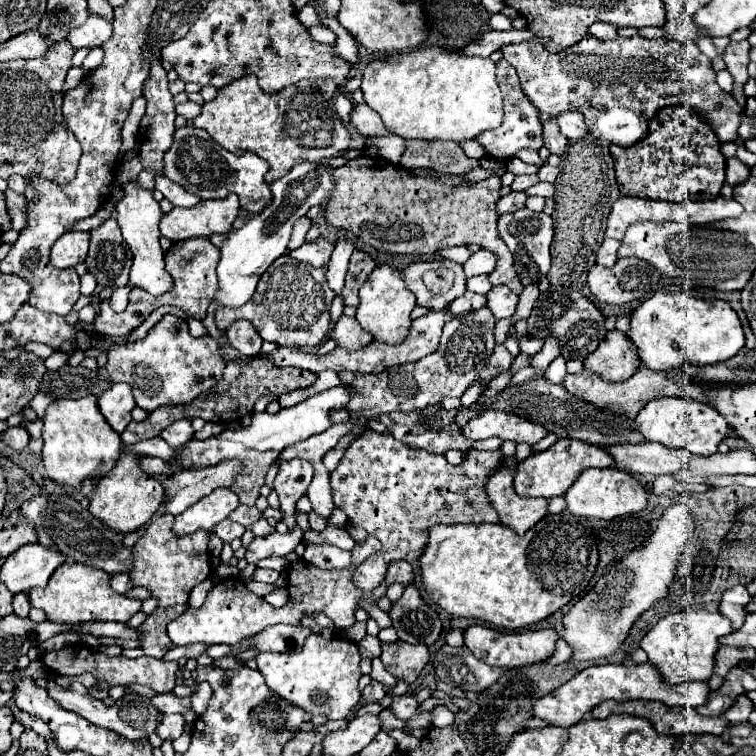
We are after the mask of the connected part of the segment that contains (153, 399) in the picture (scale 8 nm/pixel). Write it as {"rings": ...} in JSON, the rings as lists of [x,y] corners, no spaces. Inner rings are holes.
{"rings":[[[167,314],[147,332],[147,336],[143,340],[137,340],[127,346],[115,346],[107,356],[105,368],[113,382],[127,382],[133,388],[133,396],[135,396],[135,402],[139,408],[143,408],[145,412],[153,412],[165,404],[193,402],[201,392],[207,392],[211,386],[215,386],[219,382],[219,378],[223,376],[225,362],[221,360],[219,346],[211,336],[195,338],[189,334],[187,322],[183,322],[183,320],[179,322],[177,316]]]}

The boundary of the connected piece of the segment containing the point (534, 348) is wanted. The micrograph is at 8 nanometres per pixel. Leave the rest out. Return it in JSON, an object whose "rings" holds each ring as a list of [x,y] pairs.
{"rings":[[[516,336],[519,342],[521,352],[534,356],[538,353],[544,345],[544,342],[540,339],[530,338],[529,336]]]}

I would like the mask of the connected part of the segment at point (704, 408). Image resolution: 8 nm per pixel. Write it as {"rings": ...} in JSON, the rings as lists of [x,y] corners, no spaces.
{"rings":[[[665,396],[665,398],[655,398],[645,404],[645,408],[637,414],[633,426],[649,440],[649,442],[659,442],[669,448],[687,448],[693,454],[701,456],[711,456],[717,452],[719,442],[729,432],[729,426],[725,418],[709,404],[701,404],[689,398],[681,396]]]}

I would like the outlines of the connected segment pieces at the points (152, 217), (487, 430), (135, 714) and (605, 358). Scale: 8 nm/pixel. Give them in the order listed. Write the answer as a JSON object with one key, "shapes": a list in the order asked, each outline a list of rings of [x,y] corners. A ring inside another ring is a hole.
{"shapes":[[[[129,180],[121,188],[123,188],[123,198],[117,202],[115,218],[119,222],[119,228],[123,232],[127,246],[133,252],[133,266],[131,266],[129,282],[133,286],[141,286],[143,290],[147,290],[153,296],[159,296],[159,294],[171,290],[171,286],[173,286],[173,280],[165,270],[163,250],[159,246],[159,220],[161,220],[163,212],[159,210],[159,202],[153,198],[153,192],[141,188],[137,180]]],[[[489,408],[481,412],[479,416],[471,418],[463,426],[463,434],[469,440],[483,440],[483,438],[499,436],[503,440],[513,440],[517,444],[519,442],[537,444],[541,438],[547,436],[547,430],[543,430],[543,426],[537,426],[517,414]]],[[[49,678],[49,690],[47,690],[47,692],[49,692],[49,696],[51,696],[53,700],[57,700],[63,708],[73,710],[73,712],[81,714],[85,720],[91,720],[91,722],[97,724],[97,726],[109,728],[109,730],[125,736],[127,740],[133,740],[133,742],[149,738],[149,736],[153,734],[153,730],[157,728],[159,710],[155,710],[155,706],[151,706],[151,698],[141,696],[141,694],[135,694],[135,692],[125,694],[125,696],[119,698],[113,706],[105,706],[101,700],[93,698],[81,682],[75,682],[75,684],[71,684],[69,688],[61,688],[61,686],[55,684],[53,678]],[[121,706],[123,706],[123,710],[121,710]]],[[[611,330],[583,364],[587,370],[597,372],[607,382],[623,382],[641,366],[641,360],[631,338],[619,330]]]]}

